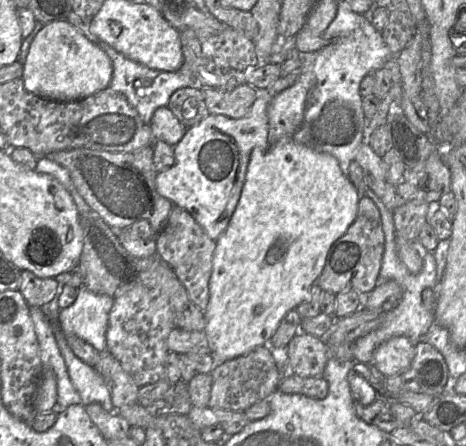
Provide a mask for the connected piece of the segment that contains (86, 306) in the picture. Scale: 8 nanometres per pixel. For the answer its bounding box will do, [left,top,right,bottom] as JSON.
[58,285,114,351]

